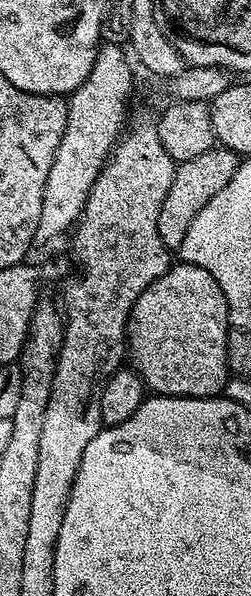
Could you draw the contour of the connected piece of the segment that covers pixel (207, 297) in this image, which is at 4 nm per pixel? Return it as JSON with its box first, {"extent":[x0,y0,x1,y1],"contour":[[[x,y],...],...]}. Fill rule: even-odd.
{"extent":[127,263,229,398],"contour":[[[172,263],[161,278],[157,278],[137,298],[127,320],[127,346],[130,367],[138,372],[144,385],[157,396],[194,396],[215,398],[229,381],[227,370],[227,303],[221,286],[196,264]]]}

